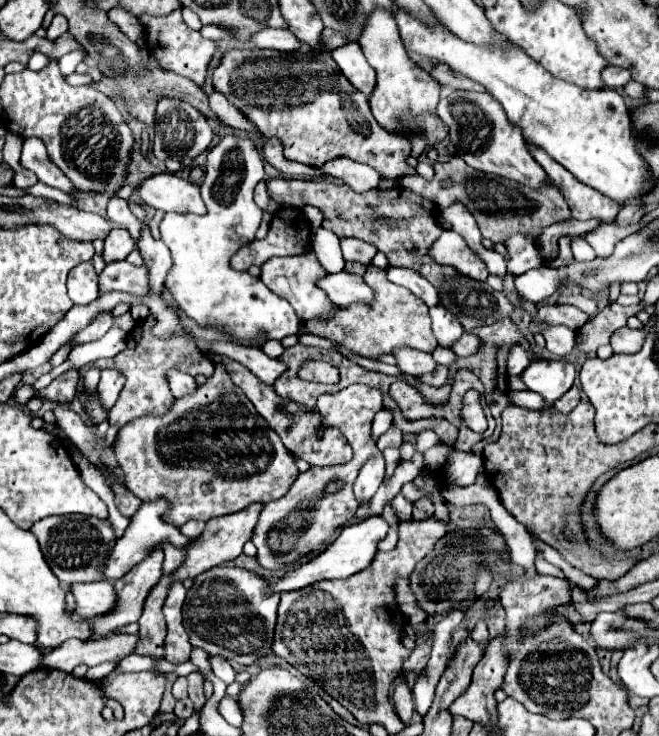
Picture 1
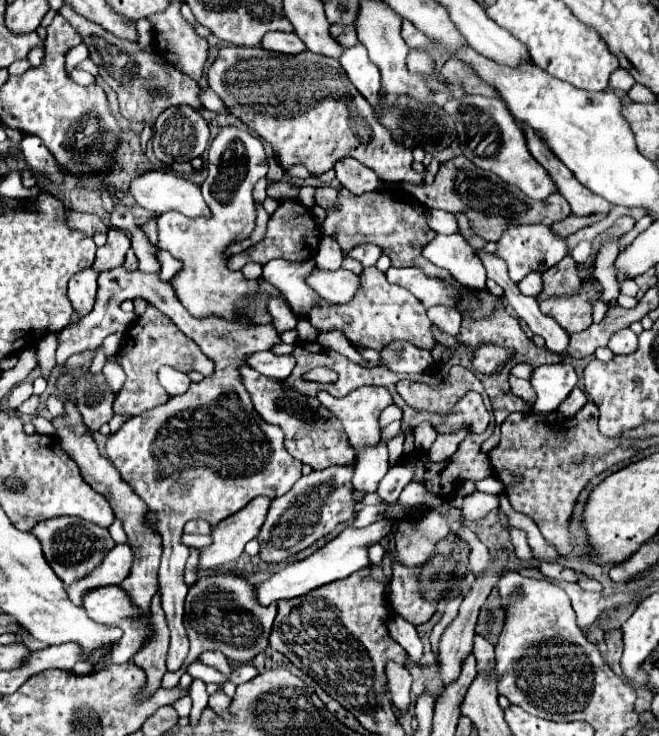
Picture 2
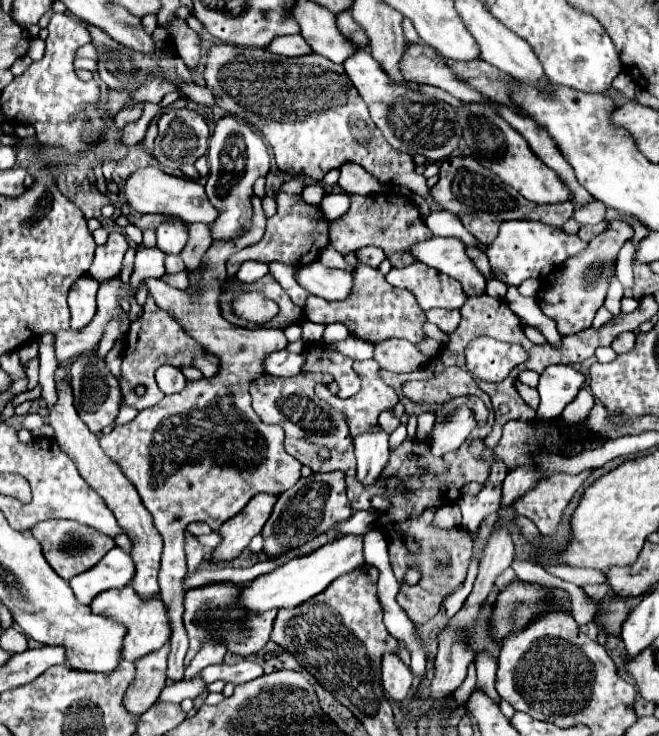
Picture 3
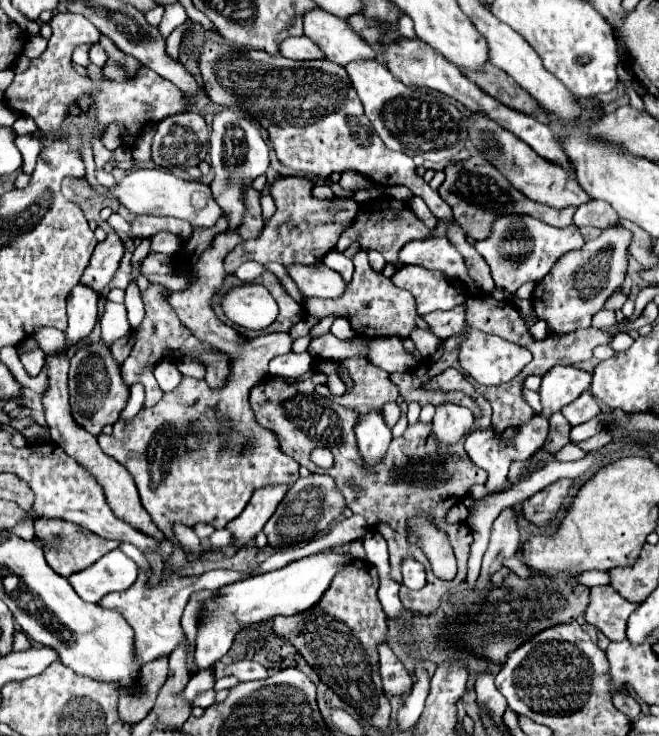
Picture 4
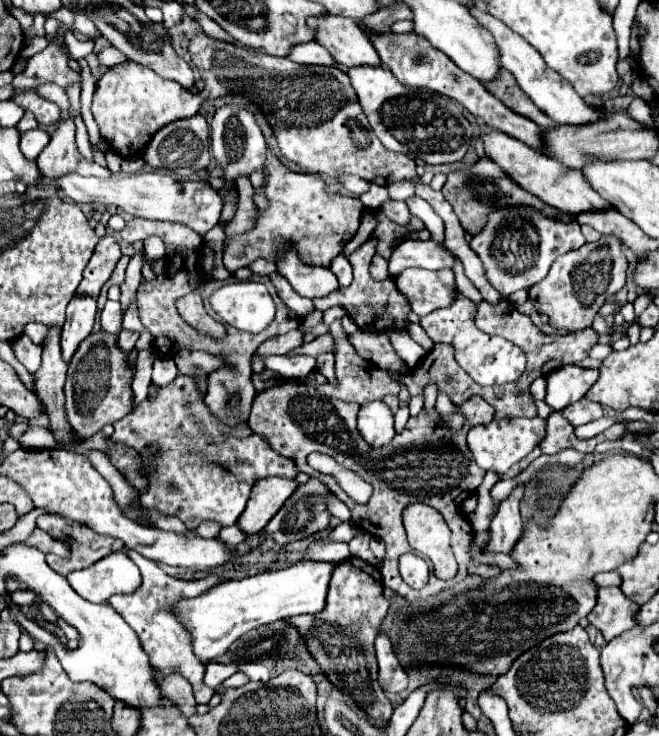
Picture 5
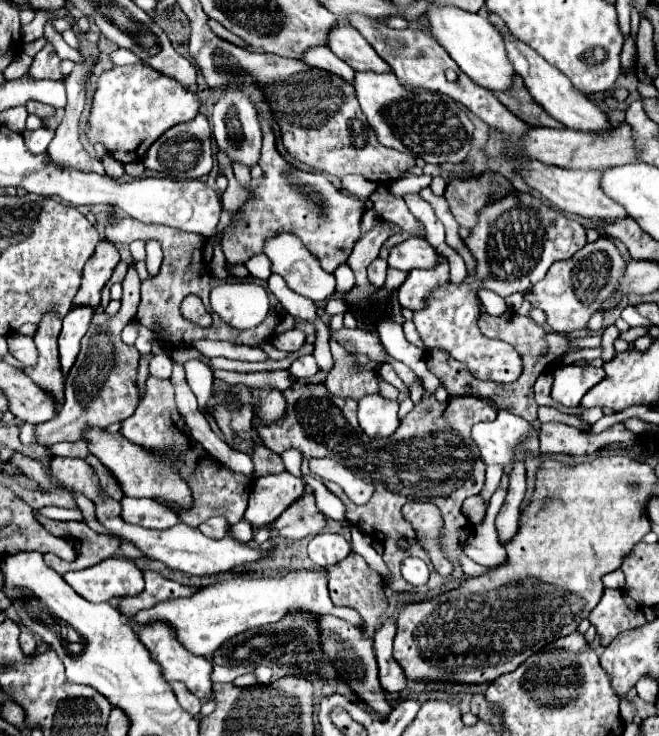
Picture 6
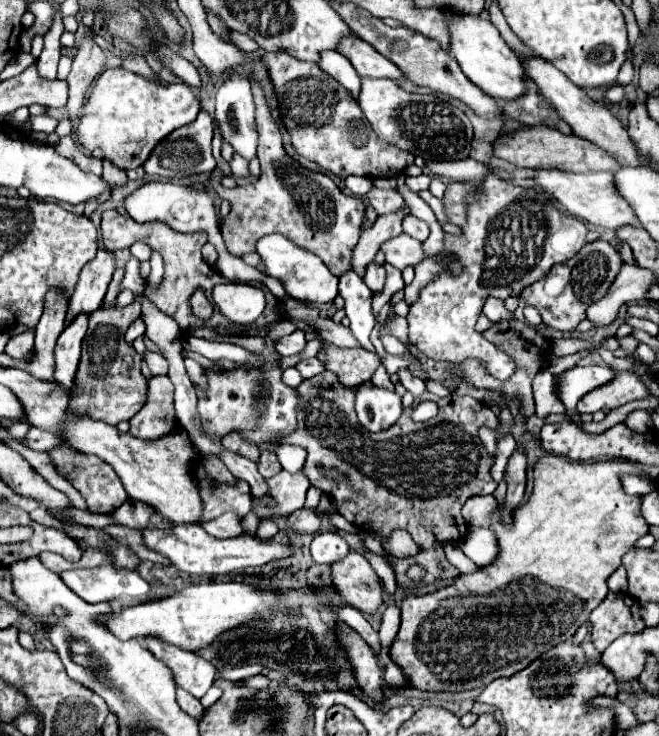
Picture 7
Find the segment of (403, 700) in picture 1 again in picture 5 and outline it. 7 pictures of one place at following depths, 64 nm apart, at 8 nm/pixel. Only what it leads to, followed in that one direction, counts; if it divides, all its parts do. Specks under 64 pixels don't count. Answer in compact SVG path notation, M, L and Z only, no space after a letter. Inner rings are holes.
M386 634L376 638L376 658L378 658L378 682L384 692L400 694L408 686L408 674L392 650L392 642Z

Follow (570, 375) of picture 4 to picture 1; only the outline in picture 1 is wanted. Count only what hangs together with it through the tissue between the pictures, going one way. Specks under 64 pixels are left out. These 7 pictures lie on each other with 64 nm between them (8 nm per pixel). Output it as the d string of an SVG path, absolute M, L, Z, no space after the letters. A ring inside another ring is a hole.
M534 360L530 362L520 380L528 390L538 392L546 400L546 408L552 406L564 392L568 392L574 384L574 364L564 360Z

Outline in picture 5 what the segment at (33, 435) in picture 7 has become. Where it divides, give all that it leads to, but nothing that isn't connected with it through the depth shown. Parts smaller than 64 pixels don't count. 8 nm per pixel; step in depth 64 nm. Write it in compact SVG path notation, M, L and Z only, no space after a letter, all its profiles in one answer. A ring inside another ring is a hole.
M138 252L132 256L130 264L128 264L128 270L126 270L126 280L124 284L120 286L122 288L122 298L120 298L120 304L122 308L126 310L128 304L136 298L136 290L140 286L140 278L142 278L142 266L146 264L146 252ZM106 332L90 334L74 352L68 364L66 378L66 412L68 422L80 438L98 434L106 424L114 424L132 410L132 374L128 368L128 356L116 346L116 336Z

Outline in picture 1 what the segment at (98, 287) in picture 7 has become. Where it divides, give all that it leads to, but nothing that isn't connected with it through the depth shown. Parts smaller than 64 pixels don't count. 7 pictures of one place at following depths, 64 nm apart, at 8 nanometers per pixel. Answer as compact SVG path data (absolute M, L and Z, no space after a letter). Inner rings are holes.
M114 228L108 238L104 240L104 262L112 260L124 260L132 250L136 248L132 236L128 230Z

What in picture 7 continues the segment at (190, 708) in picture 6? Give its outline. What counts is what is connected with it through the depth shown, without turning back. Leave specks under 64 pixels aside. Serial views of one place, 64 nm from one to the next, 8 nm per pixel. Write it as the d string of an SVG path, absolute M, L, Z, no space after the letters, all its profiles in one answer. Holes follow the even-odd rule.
M178 688L176 692L178 692L178 704L180 704L180 708L182 708L186 714L194 716L194 718L202 718L202 712L204 712L204 708L202 708L200 700L196 700L192 694L184 692L182 688Z

